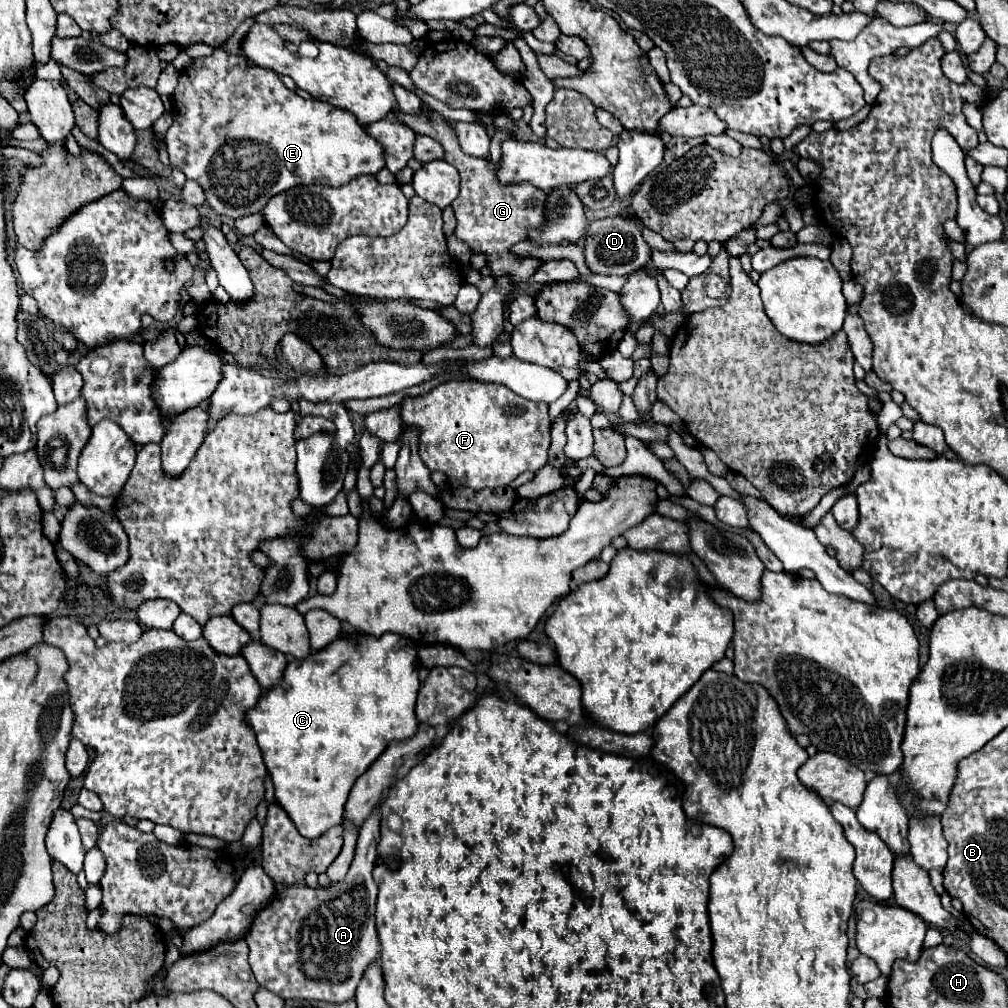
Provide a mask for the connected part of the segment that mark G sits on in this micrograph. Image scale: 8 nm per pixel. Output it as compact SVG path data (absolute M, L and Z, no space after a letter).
M393 109L393 113L399 115L399 119L409 125L413 131L417 131L419 135L427 135L427 137L433 137L437 139L443 149L445 149L445 161L451 163L459 175L461 175L461 193L459 197L455 199L455 203L451 205L453 211L455 211L455 217L457 217L457 227L455 227L455 237L461 239L463 243L469 245L469 249L473 253L483 253L487 257L487 267L491 269L491 275L493 277L503 277L507 275L511 279L513 285L521 283L521 281L527 281L531 275L535 275L535 271L539 269L539 265L543 261L539 259L529 259L529 257L517 257L513 255L509 249L511 245L519 243L519 241L527 241L529 239L529 231L543 231L545 227L545 205L547 205L547 193L545 191L539 191L535 185L531 183L499 183L497 179L497 165L493 165L491 161L487 161L485 157L471 157L471 155L465 155L461 151L461 145L457 141L457 135L451 127L451 123L447 119L443 119L437 111L431 111L431 113L423 113L423 109L419 111L419 115L401 115L399 109Z

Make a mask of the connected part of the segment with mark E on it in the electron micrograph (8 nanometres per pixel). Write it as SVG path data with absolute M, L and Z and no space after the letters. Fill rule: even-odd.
M223 47L215 49L209 57L197 57L189 63L189 67L185 67L179 75L179 83L177 89L173 93L175 97L175 111L173 111L173 125L169 127L167 135L165 135L165 143L169 149L169 163L173 169L179 169L187 175L187 179L197 181L201 187L205 187L205 195L207 201L211 203L211 207L219 213L219 215L227 215L231 219L239 219L251 213L259 213L265 205L267 199L271 199L271 195L277 195L279 191L287 191L289 187L297 187L297 185L331 185L331 187L341 187L347 185L353 177L359 175L369 175L369 173L379 173L385 167L385 157L383 157L383 145L379 145L375 139L371 139L371 135L365 131L365 127L361 127L355 119L355 115L331 107L329 103L323 103L319 99L303 99L297 93L289 91L283 81L279 79L279 75L271 69L263 69L257 67L253 63L249 63L247 57L243 55L231 55L227 53Z

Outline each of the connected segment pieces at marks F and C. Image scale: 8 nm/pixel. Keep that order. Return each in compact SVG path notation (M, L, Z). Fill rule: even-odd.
M445 381L419 397L405 397L401 407L405 425L421 429L419 455L431 471L447 475L451 487L497 489L507 487L523 471L539 471L547 463L551 419L547 403L531 403L511 395L501 383Z
M355 633L349 639L337 637L321 651L313 651L307 659L291 659L281 681L267 689L257 705L247 711L245 721L261 747L275 787L275 799L303 837L315 839L331 827L341 825L345 803L357 777L369 769L391 741L409 739L417 731L415 701L419 685L417 645L409 637L397 633L383 637Z

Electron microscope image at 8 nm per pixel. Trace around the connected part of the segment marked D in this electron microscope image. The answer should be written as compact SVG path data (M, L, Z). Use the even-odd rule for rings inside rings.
M621 217L613 219L595 219L587 227L583 255L585 263L593 273L601 275L629 275L631 271L637 271L639 267L645 267L651 261L651 249L641 237L641 223L637 221L625 221Z

